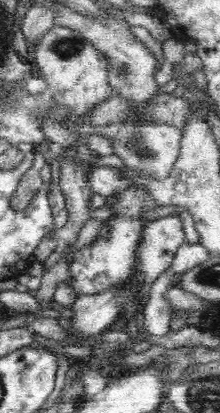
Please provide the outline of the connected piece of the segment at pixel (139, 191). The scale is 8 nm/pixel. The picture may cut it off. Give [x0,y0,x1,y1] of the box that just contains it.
[66,184,157,296]

